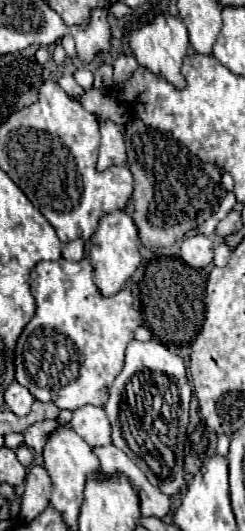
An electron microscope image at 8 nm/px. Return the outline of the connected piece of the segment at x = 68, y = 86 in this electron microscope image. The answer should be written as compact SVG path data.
M62 76L62 78L58 78L58 84L60 84L60 88L62 88L68 96L72 96L72 98L84 94L84 90L74 82L72 76Z

